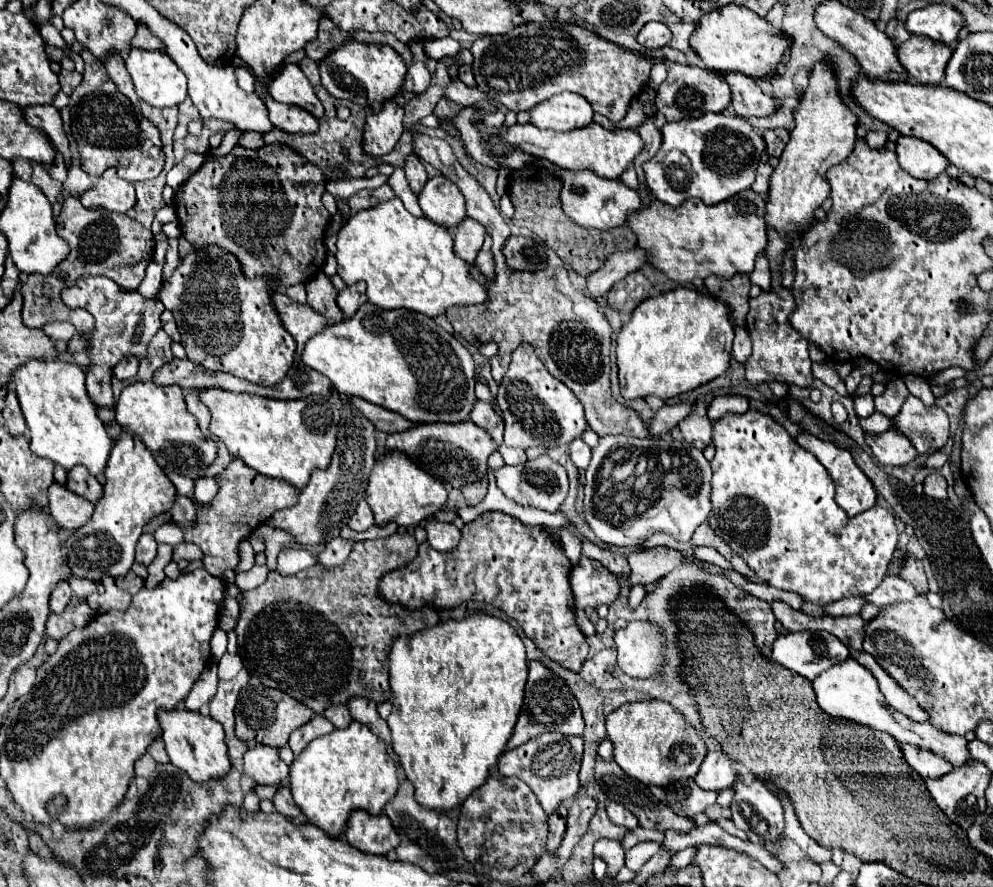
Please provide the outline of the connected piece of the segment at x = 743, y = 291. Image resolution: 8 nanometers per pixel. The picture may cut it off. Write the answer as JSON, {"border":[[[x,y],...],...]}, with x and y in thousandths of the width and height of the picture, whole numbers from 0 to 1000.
{"border":[[[739,310],[737,315],[725,315],[725,312],[713,312],[709,317],[713,330],[725,339],[729,339],[735,346],[735,353],[741,362],[741,366],[749,366],[751,353],[753,353],[753,328],[755,328],[755,315],[753,310]]]}

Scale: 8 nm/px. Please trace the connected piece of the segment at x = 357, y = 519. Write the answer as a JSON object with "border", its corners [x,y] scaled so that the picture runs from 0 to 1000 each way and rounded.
{"border":[[[363,565],[361,572],[359,572],[359,578],[352,583],[350,592],[352,592],[352,596],[356,596],[356,599],[369,599],[371,594],[377,592],[377,587],[379,587],[379,585],[377,585],[375,574],[371,572],[371,567],[369,567],[369,565]]]}

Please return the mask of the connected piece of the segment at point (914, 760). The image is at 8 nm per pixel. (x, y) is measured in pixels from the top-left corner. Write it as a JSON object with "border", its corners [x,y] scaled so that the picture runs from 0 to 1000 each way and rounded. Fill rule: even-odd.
{"border":[[[906,840],[906,844],[908,844],[914,862],[918,867],[922,867],[931,878],[945,878],[961,867],[955,858],[951,858],[951,853],[947,853],[939,847],[926,844],[922,840]]]}

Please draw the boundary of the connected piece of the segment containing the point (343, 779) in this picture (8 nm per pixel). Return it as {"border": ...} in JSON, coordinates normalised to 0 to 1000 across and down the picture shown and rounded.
{"border":[[[359,813],[348,822],[336,822],[316,833],[292,865],[292,892],[298,910],[302,910],[310,928],[320,930],[336,946],[348,935],[354,914],[365,912],[373,919],[383,919],[399,890],[401,865],[389,851],[389,838]]]}

